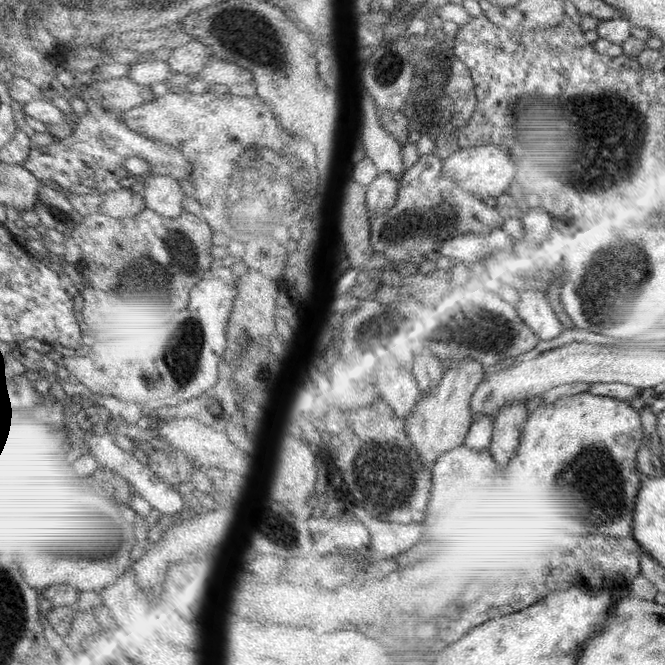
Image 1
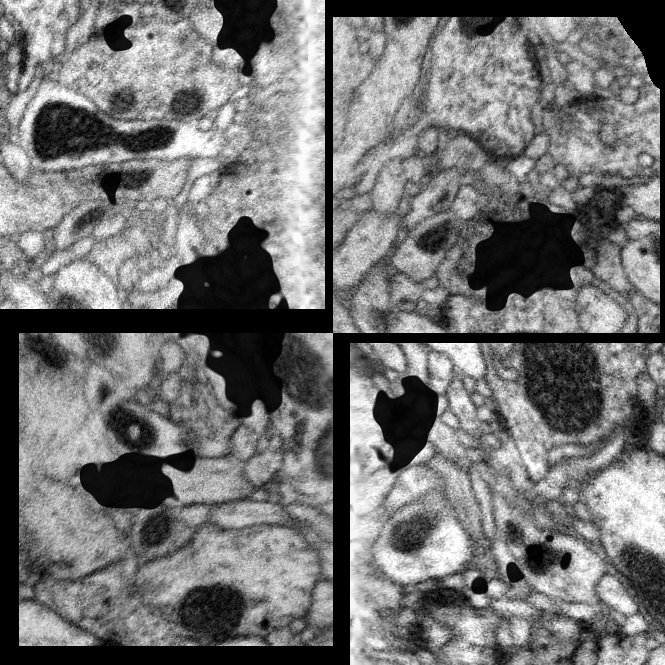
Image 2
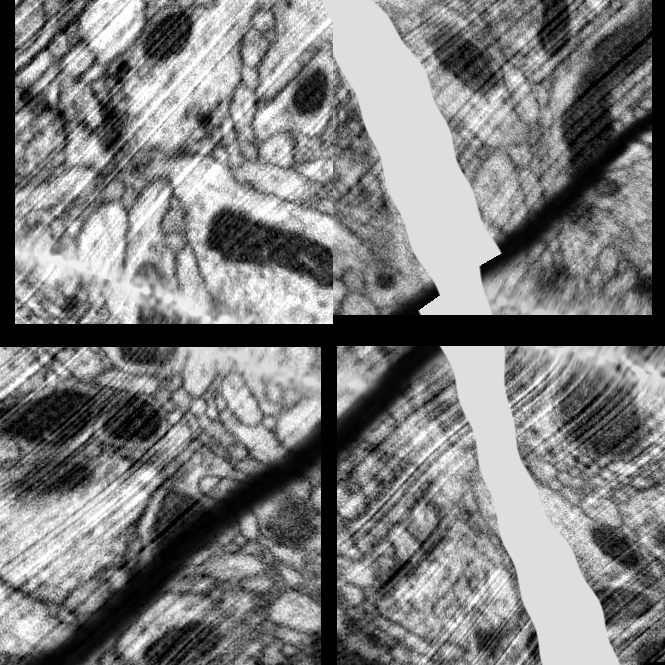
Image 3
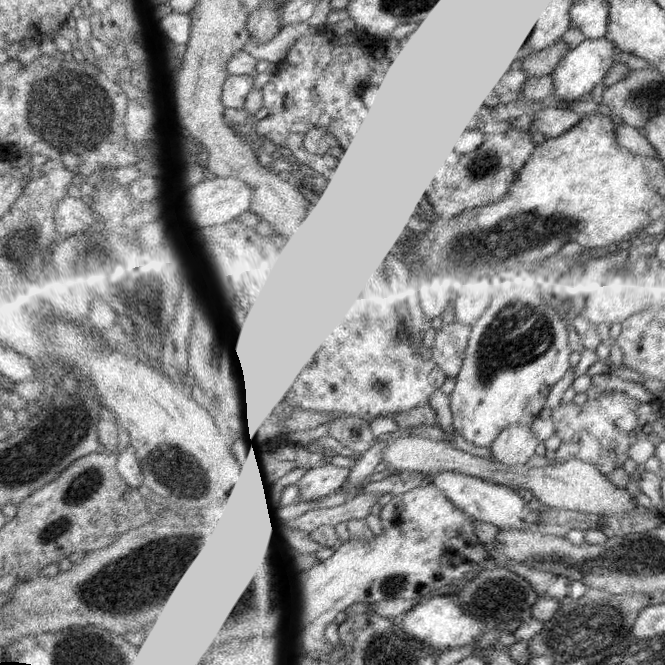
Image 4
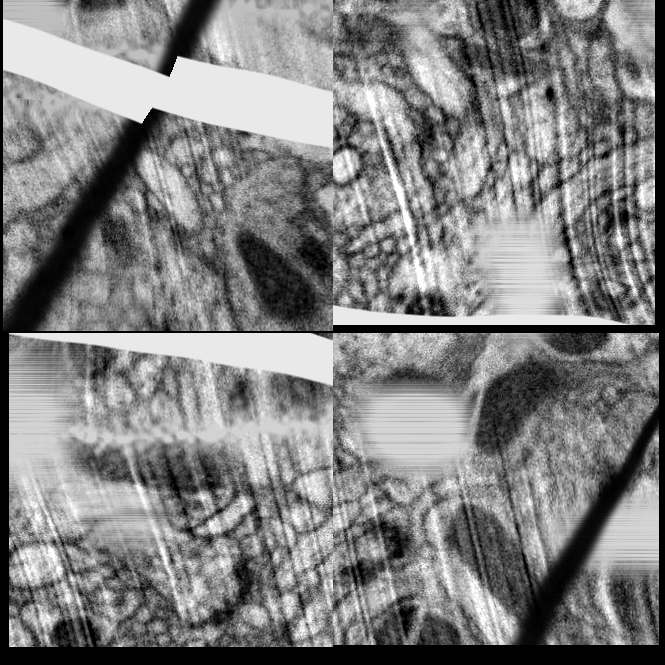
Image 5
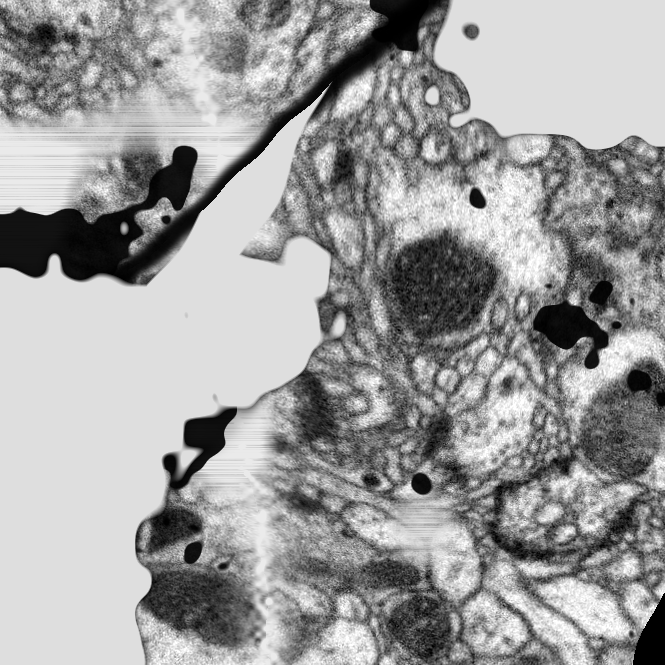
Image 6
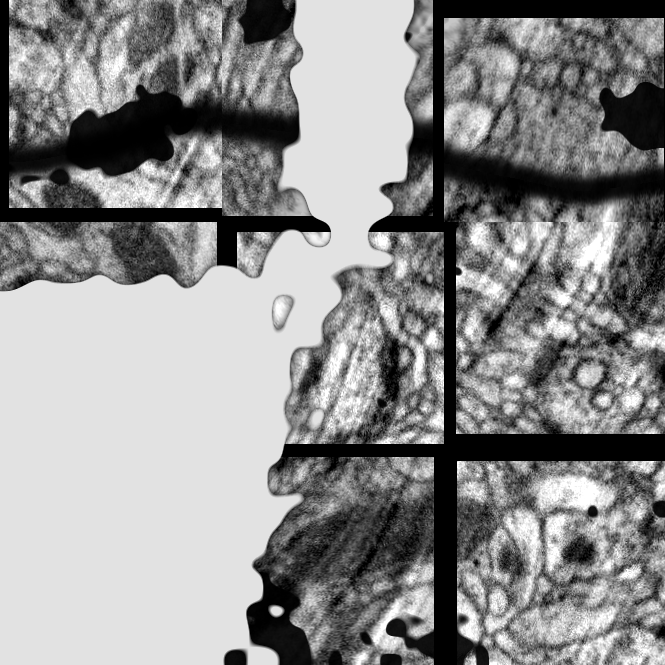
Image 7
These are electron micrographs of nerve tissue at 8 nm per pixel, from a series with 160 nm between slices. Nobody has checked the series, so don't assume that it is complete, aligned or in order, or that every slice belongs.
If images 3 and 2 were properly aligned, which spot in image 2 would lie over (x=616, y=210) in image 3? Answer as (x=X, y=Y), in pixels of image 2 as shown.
(x=160, y=89)

